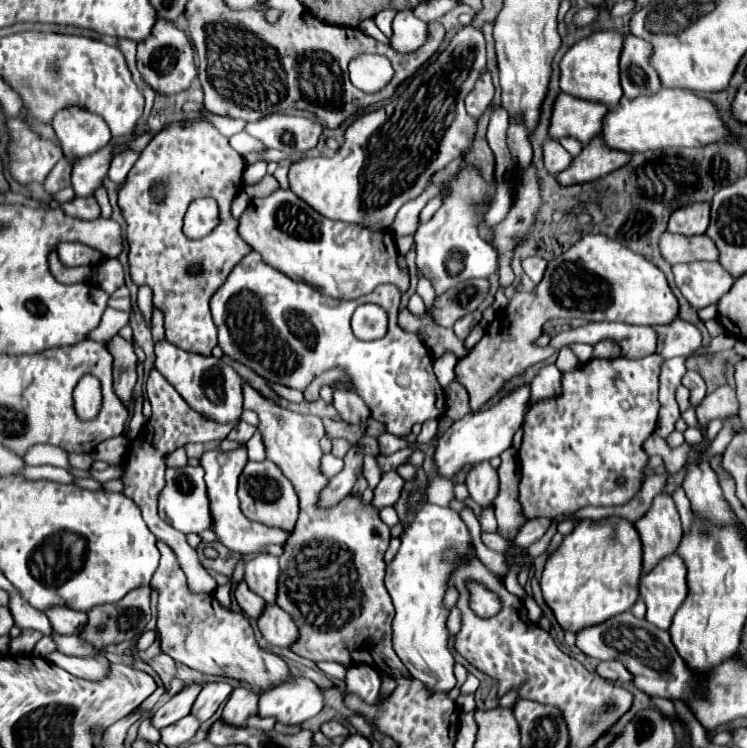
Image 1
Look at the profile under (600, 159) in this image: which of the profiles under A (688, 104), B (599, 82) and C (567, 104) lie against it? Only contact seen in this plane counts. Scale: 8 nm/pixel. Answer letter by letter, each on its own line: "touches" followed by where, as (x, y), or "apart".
A: touches (612, 148)
B: apart
C: touches (590, 140)

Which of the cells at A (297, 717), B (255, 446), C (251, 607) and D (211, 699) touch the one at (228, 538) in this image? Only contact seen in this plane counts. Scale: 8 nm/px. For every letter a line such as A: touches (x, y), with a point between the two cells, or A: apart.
A: apart
B: touches (247, 451)
C: apart
D: apart

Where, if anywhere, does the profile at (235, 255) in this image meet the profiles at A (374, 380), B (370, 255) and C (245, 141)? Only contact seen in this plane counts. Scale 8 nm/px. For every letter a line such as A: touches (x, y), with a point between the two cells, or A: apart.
A: touches (214, 292)
B: touches (241, 236)
C: touches (234, 148)

